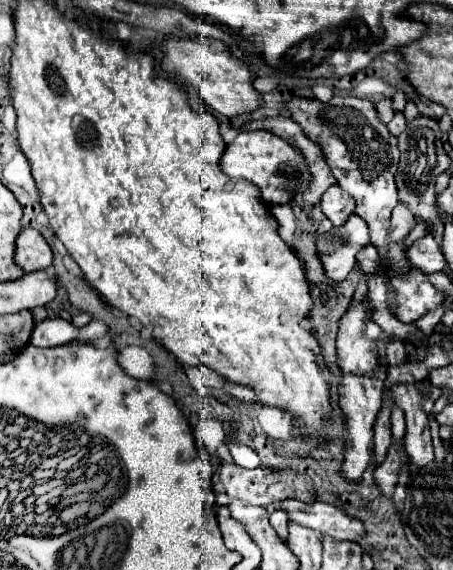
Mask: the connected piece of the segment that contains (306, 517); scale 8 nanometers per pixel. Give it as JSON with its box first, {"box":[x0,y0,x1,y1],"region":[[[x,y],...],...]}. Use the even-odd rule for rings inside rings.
{"box":[266,499,366,543],"region":[[[286,499],[280,503],[272,503],[266,509],[270,513],[276,509],[282,509],[288,513],[290,521],[304,525],[304,527],[310,527],[310,529],[318,531],[320,535],[330,535],[338,541],[358,543],[362,539],[362,533],[366,533],[366,529],[362,529],[362,521],[348,517],[338,507],[322,503],[322,501],[302,503],[296,499]]]}

